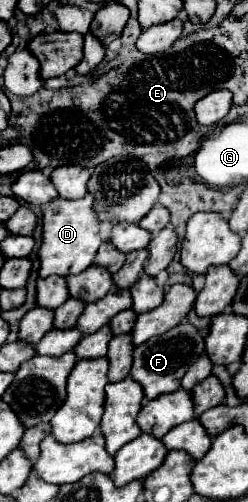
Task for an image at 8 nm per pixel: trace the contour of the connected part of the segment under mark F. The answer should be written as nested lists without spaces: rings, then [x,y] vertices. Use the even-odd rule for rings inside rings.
[[[179,324],[175,326],[173,330],[161,334],[161,336],[155,336],[155,338],[149,338],[147,342],[135,346],[135,352],[133,352],[133,366],[131,366],[131,378],[137,380],[141,386],[143,386],[143,392],[145,392],[145,398],[147,400],[153,400],[157,398],[159,394],[167,394],[167,392],[173,392],[177,390],[181,384],[181,378],[183,374],[187,372],[187,368],[205,352],[205,346],[203,346],[203,336],[201,332],[193,326],[193,324]]]

